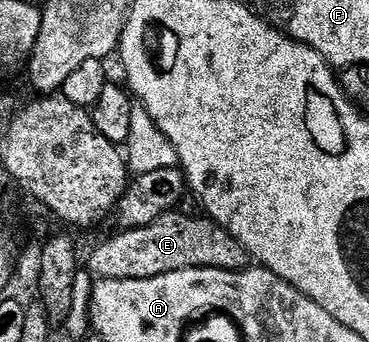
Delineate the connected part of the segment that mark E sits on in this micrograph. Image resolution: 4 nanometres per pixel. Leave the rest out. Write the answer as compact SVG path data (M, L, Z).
M173 212L162 216L158 220L154 220L154 224L150 224L146 228L138 228L137 230L122 230L113 233L113 238L108 238L92 255L88 258L86 263L86 269L96 280L110 281L110 280L146 280L147 278L153 278L154 276L162 276L166 272L178 272L179 270L185 270L186 268L218 268L219 270L242 270L249 265L250 255L248 249L239 242L233 234L223 230L222 227L216 225L211 218L207 216L199 216L200 218L191 218L188 214L180 214L181 212Z

